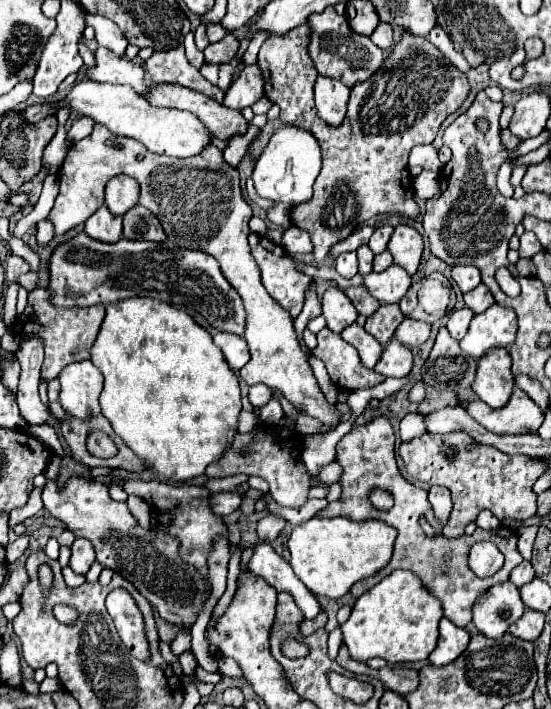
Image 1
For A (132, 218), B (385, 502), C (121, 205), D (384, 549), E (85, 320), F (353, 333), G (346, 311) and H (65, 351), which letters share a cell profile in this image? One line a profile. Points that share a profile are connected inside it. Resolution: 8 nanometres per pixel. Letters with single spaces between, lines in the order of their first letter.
A
B
C
D
E H
F
G

